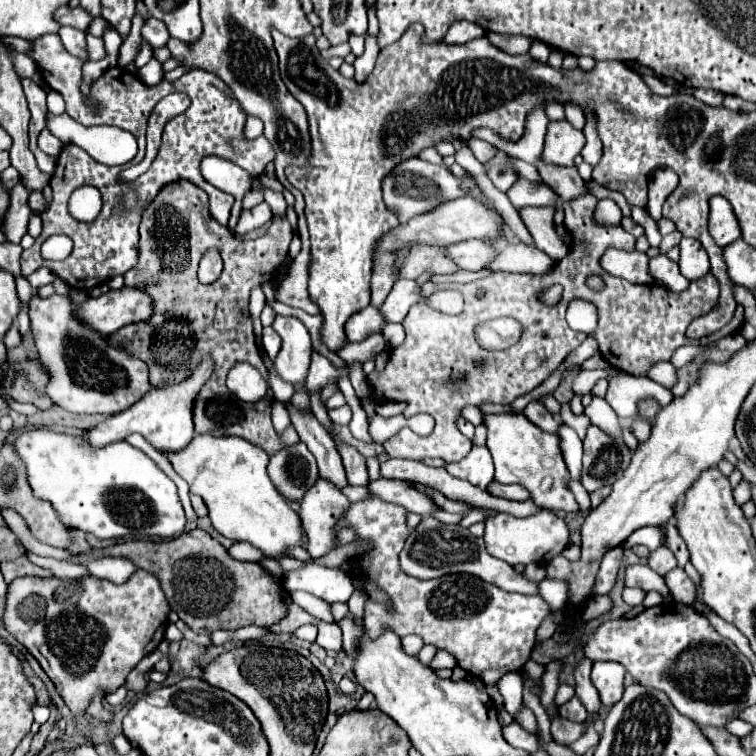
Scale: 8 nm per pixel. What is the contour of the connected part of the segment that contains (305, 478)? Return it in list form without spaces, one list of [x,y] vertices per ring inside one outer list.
[[[304,442],[284,446],[270,456],[268,476],[284,498],[298,502],[318,480],[316,458]]]

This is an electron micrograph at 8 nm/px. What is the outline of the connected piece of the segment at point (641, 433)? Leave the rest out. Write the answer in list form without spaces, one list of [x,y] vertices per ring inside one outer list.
[[[638,416],[638,418],[632,422],[632,432],[634,432],[634,436],[638,438],[638,442],[644,442],[644,440],[650,436],[650,430],[652,430],[652,420],[648,422],[646,418]]]

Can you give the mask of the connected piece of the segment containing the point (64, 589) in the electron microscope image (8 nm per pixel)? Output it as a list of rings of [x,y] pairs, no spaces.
[[[138,570],[126,584],[114,584],[96,576],[82,576],[76,580],[60,578],[16,578],[8,586],[4,622],[6,630],[26,646],[26,650],[40,662],[42,670],[54,682],[58,694],[74,714],[80,736],[90,742],[92,726],[86,718],[86,710],[96,692],[110,694],[126,682],[130,670],[164,640],[170,606],[160,590],[160,582],[146,570]]]

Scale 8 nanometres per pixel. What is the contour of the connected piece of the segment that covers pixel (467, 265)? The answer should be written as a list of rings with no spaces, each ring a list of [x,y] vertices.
[[[466,240],[448,246],[448,254],[464,270],[482,270],[500,254],[500,250],[482,240]]]

